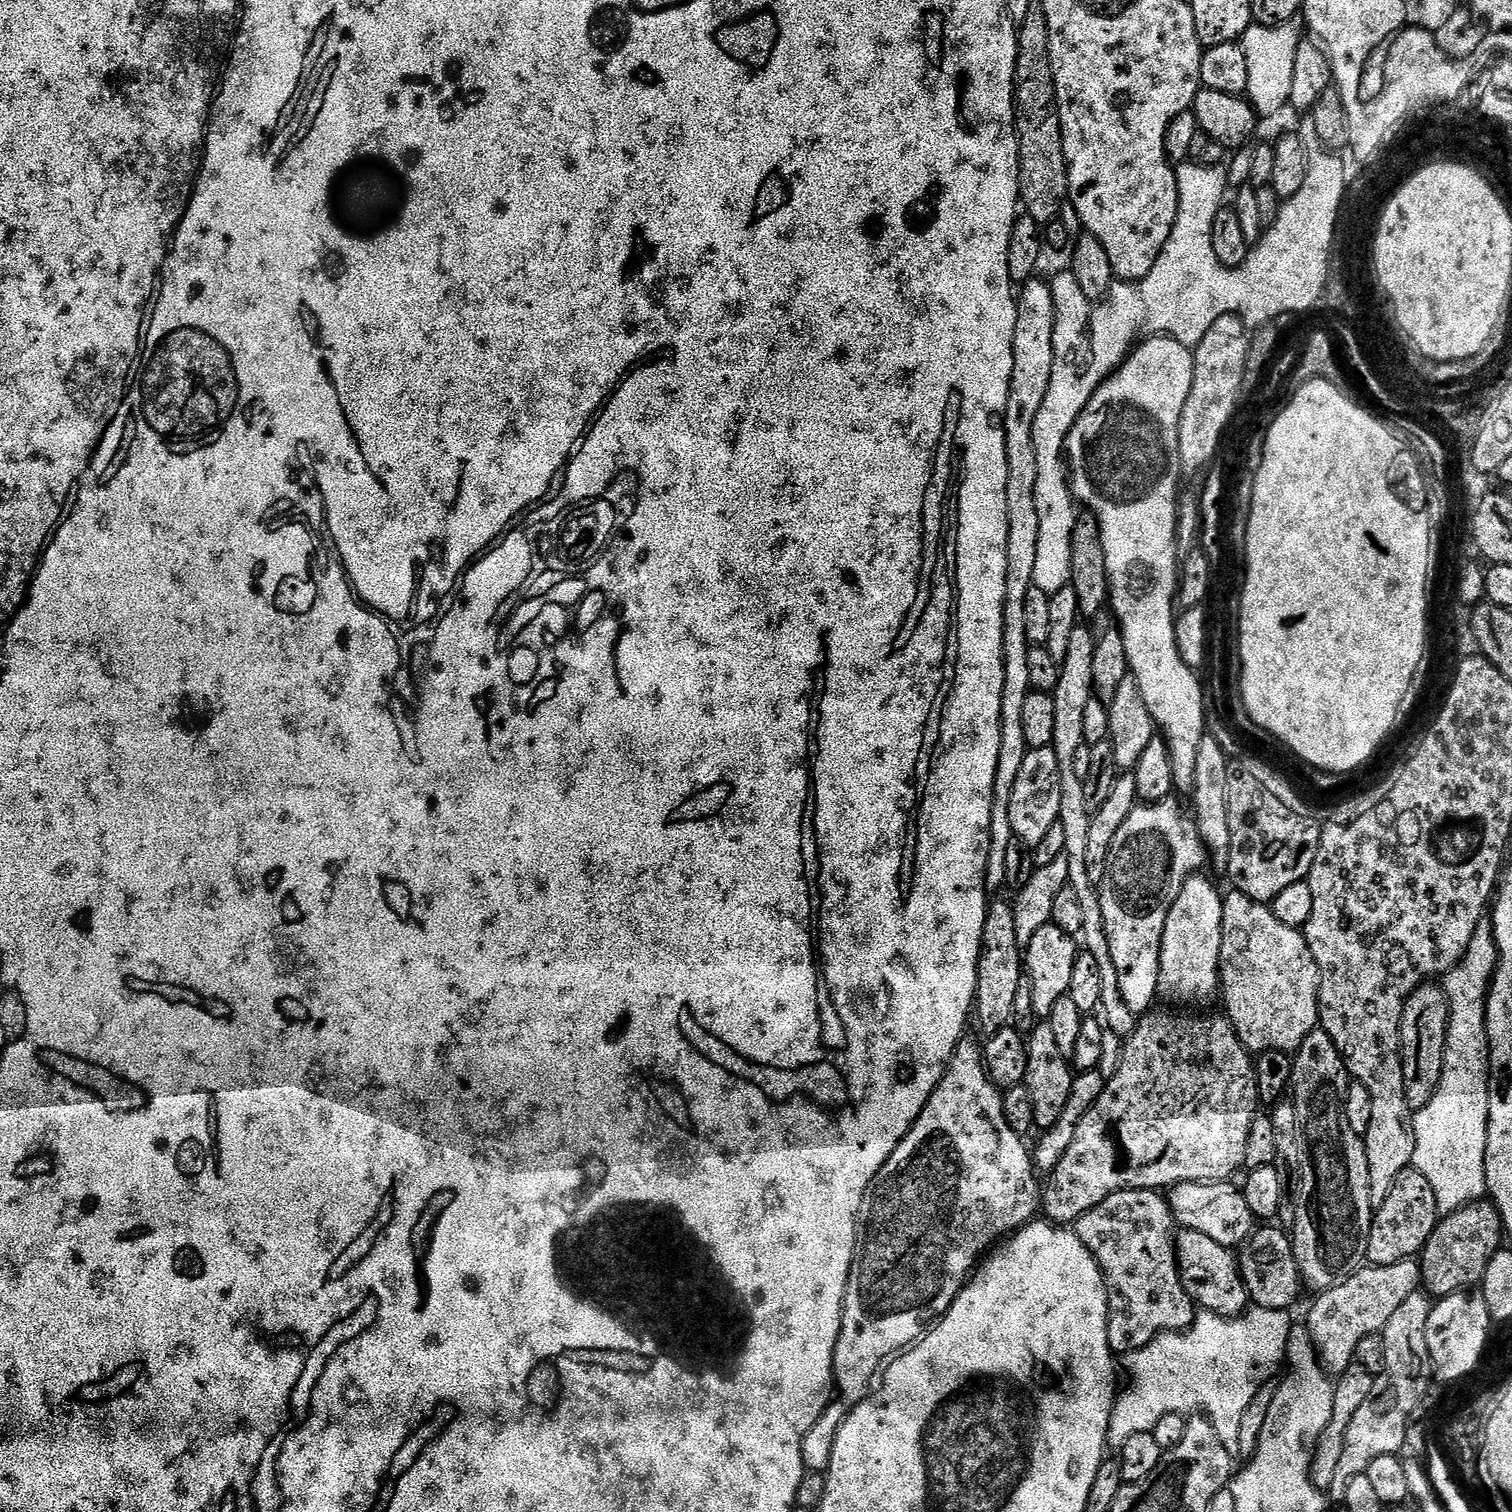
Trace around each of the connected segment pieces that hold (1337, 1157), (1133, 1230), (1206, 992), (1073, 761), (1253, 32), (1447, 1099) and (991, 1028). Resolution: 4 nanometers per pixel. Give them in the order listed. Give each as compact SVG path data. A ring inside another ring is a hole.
M1323 1030L1310 1033L1294 1053L1294 1074L1290 1089L1304 1127L1311 1160L1310 1170L1305 1173L1301 1186L1297 1222L1291 1229L1290 1239L1303 1283L1307 1287L1309 1284L1316 1294L1330 1290L1348 1276L1353 1276L1359 1268L1365 1267L1368 1259L1368 1235L1372 1229L1374 1215L1370 1166L1364 1137L1358 1135L1354 1126L1350 1126L1350 1118L1346 1118L1349 1087L1348 1067L1344 1065L1338 1046L1334 1046L1334 1038L1330 1038L1330 1034Z
M1128 1188L1125 1192L1110 1194L1106 1202L1098 1202L1094 1210L1082 1214L1082 1218L1076 1220L1074 1231L1092 1251L1092 1257L1104 1274L1104 1287L1108 1289L1108 1341L1113 1353L1136 1352L1164 1332L1182 1332L1192 1325L1198 1308L1184 1289L1176 1261L1178 1225L1172 1216L1172 1207L1159 1191Z
M1204 874L1189 878L1182 886L1170 914L1166 918L1166 930L1162 934L1160 951L1160 973L1158 974L1158 996L1161 1001L1169 1000L1169 1005L1200 1004L1221 991L1220 951L1224 927L1224 896Z
M1078 626L1070 634L1070 642L1066 646L1066 658L1060 664L1060 677L1058 686L1052 691L1054 698L1054 738L1052 749L1058 754L1058 770L1062 778L1062 806L1060 807L1059 823L1062 831L1066 834L1066 846L1064 855L1068 857L1068 883L1078 890L1078 899L1082 902L1082 910L1086 918L1082 933L1083 947L1094 958L1098 958L1098 966L1102 966L1102 1016L1107 1027L1115 1035L1121 1038L1131 1036L1138 1023L1137 1013L1132 1012L1126 1004L1120 987L1118 986L1118 974L1111 958L1110 946L1104 933L1102 922L1102 906L1100 905L1100 890L1092 872L1086 862L1086 846L1090 846L1090 822L1092 812L1086 806L1086 794L1084 793L1084 781L1076 769L1080 747L1085 747L1083 730L1085 729L1085 709L1093 698L1094 693L1094 650L1096 639L1091 627Z
M1296 17L1276 27L1253 23L1241 36L1240 43L1249 63L1247 99L1259 117L1273 114L1289 100L1291 79L1294 76L1294 52L1304 34L1303 21Z
M1481 926L1476 929L1474 938L1470 938L1470 946L1466 950L1463 960L1458 966L1451 968L1447 976L1443 977L1442 987L1448 996L1448 1037L1446 1038L1446 1054L1444 1055L1444 1065L1442 1066L1442 1078L1436 1087L1434 1098L1425 1108L1419 1109L1415 1113L1415 1150L1412 1159L1413 1167L1420 1173L1426 1175L1426 1180L1434 1186L1435 1200L1438 1202L1438 1208L1441 1215L1448 1215L1464 1208L1468 1204L1475 1203L1483 1199L1487 1193L1487 1184L1485 1182L1485 1154L1488 1145L1488 1128L1490 1114L1490 1086L1488 1085L1488 1030L1486 1020L1486 1008L1488 1006L1488 990L1492 987L1492 981L1496 975L1496 966L1500 959L1500 952L1496 948L1496 939L1492 936L1491 927Z
M993 899L989 903L987 920L983 926L978 978L976 1018L979 1018L984 1034L989 1036L1013 1023L1014 1003L1017 1002L1018 987L1024 979L1022 938L1016 922L1015 907L1010 900Z

